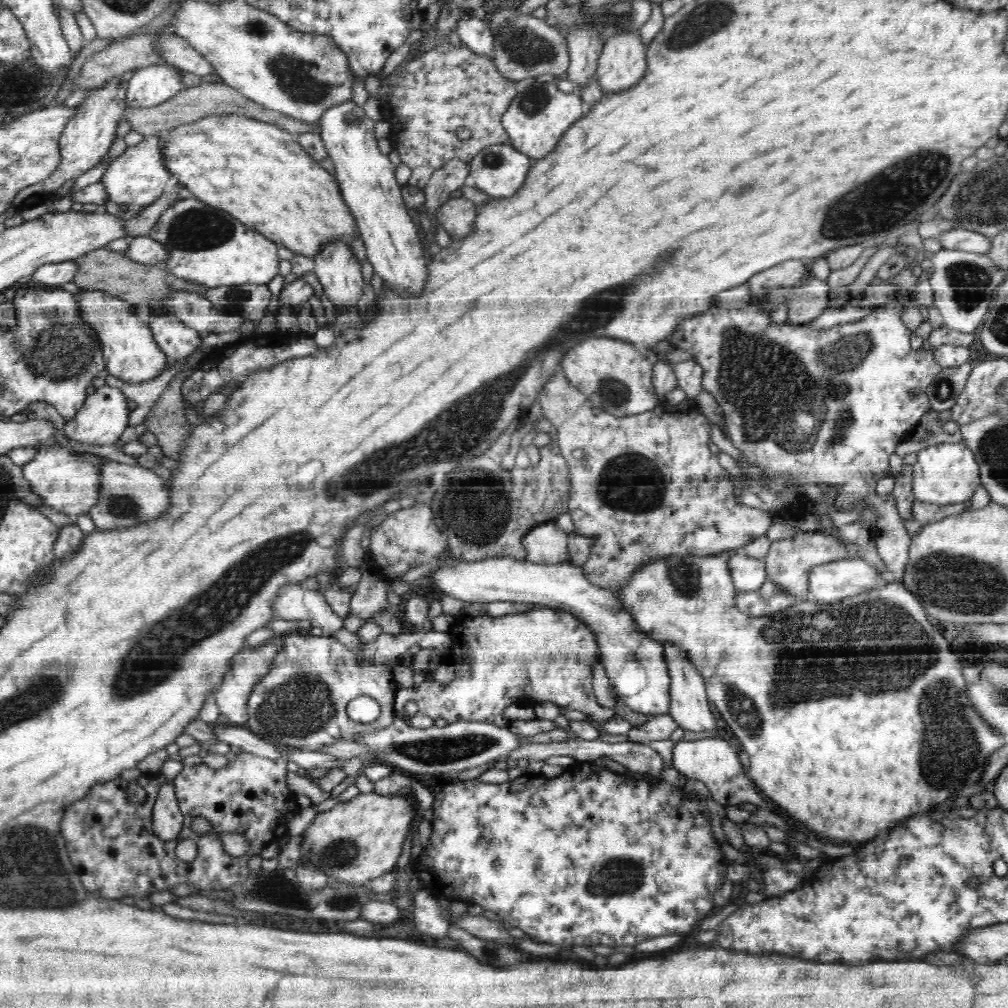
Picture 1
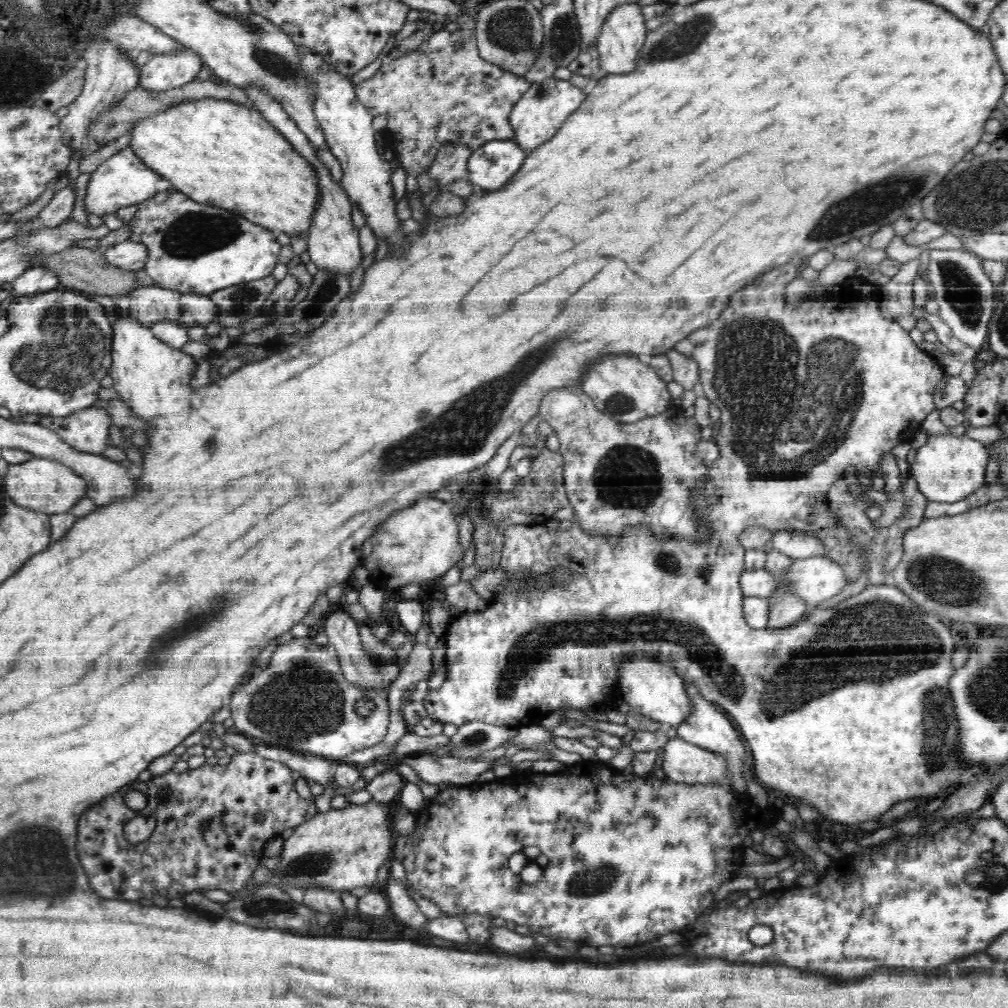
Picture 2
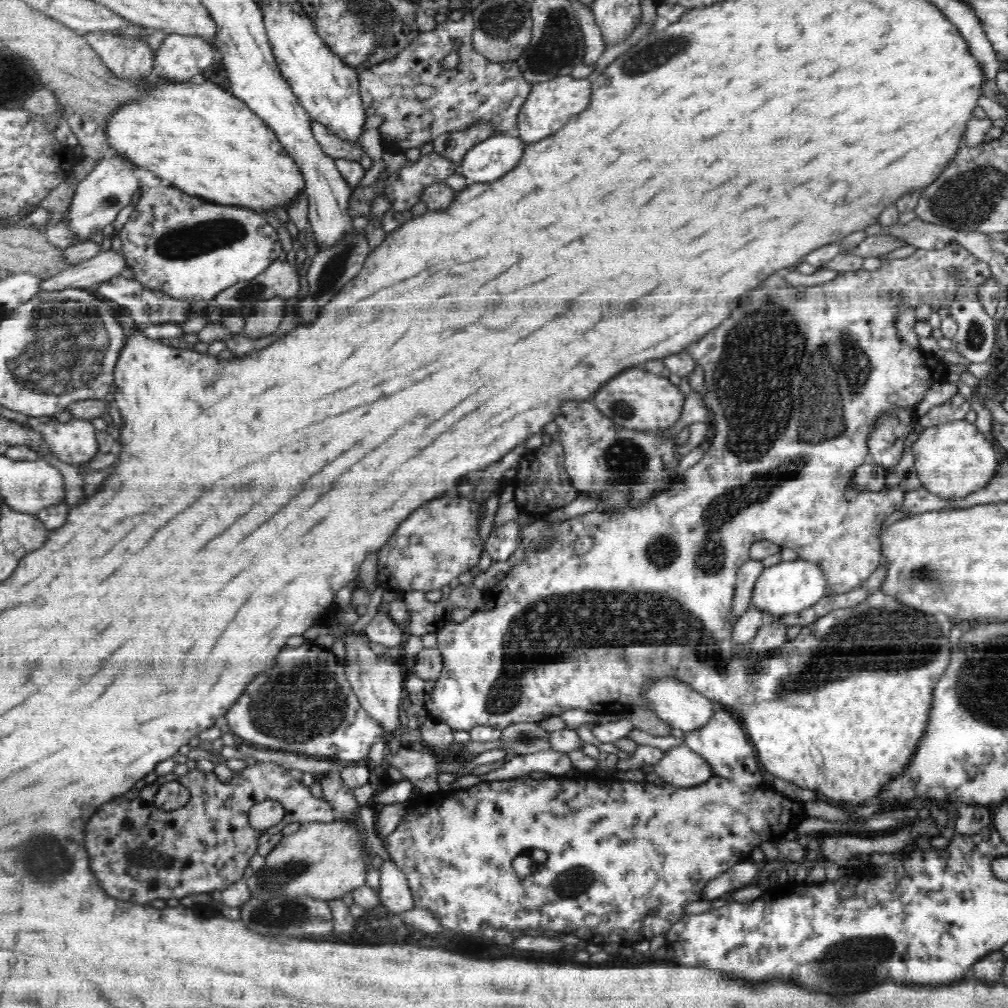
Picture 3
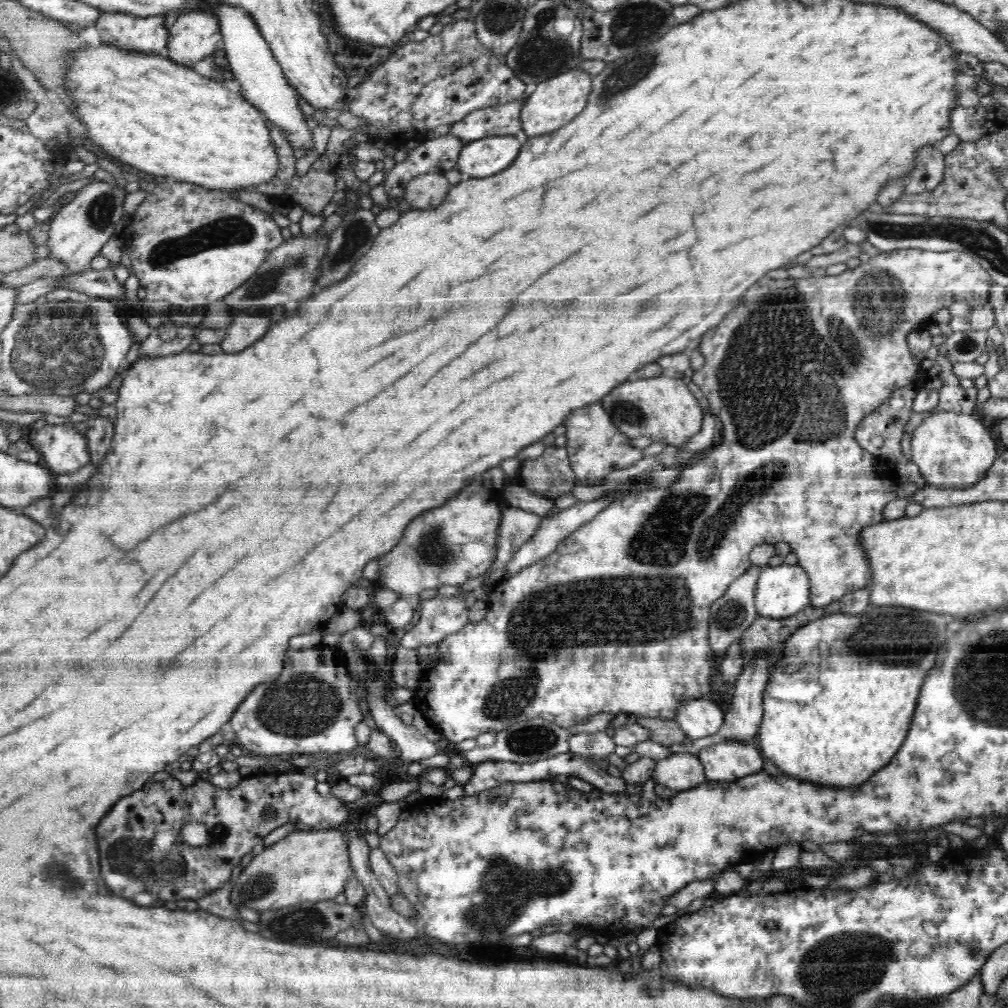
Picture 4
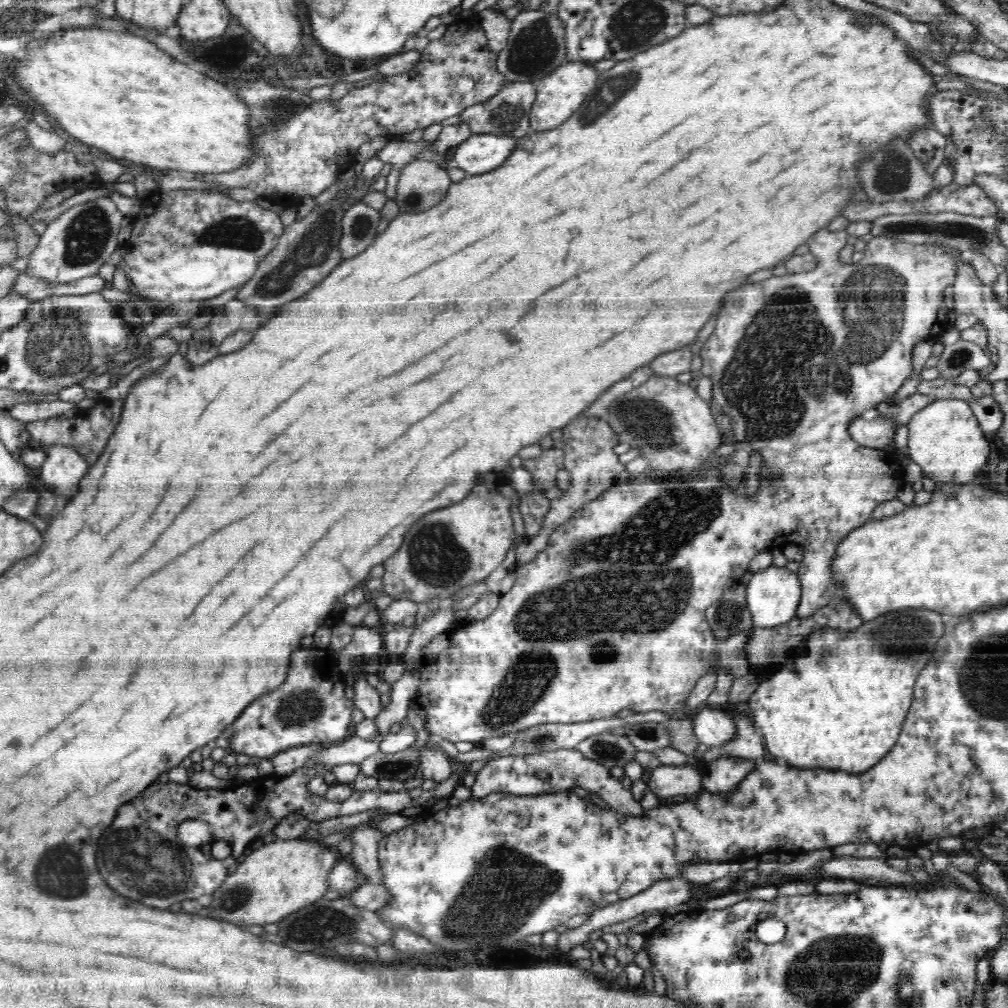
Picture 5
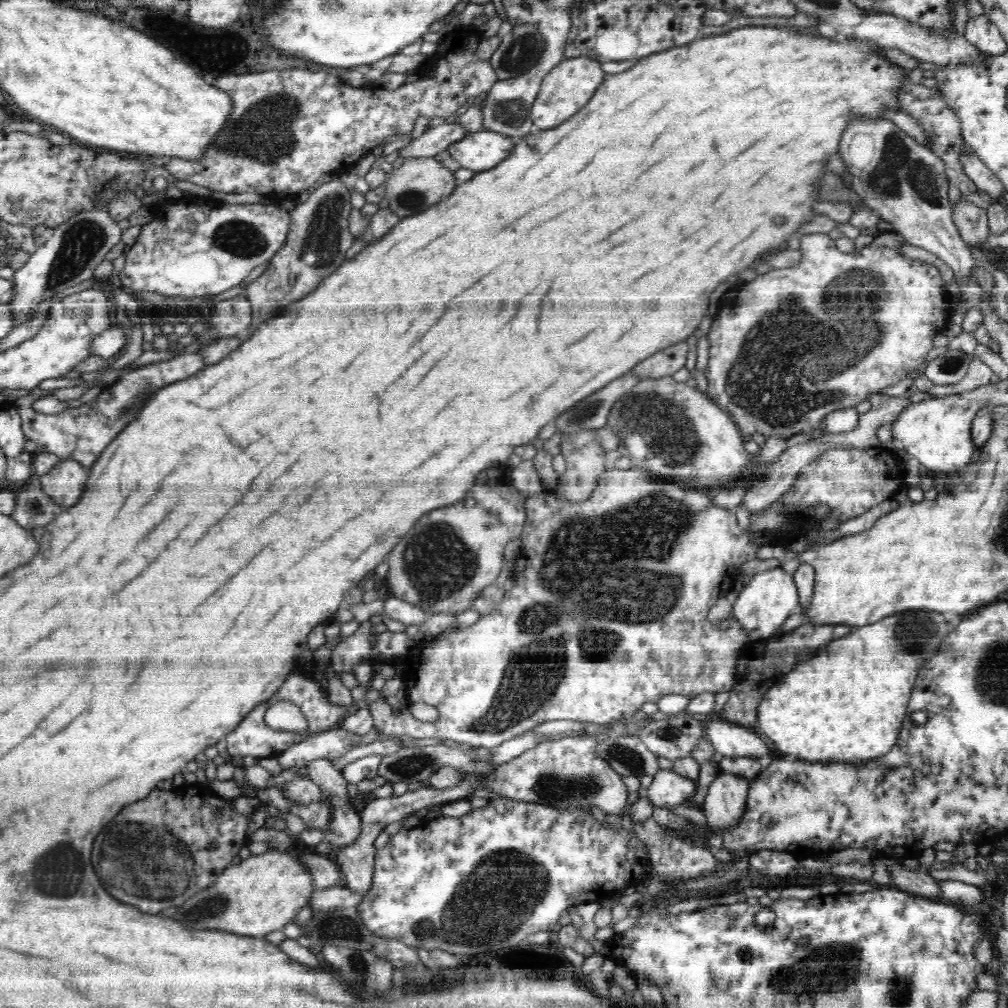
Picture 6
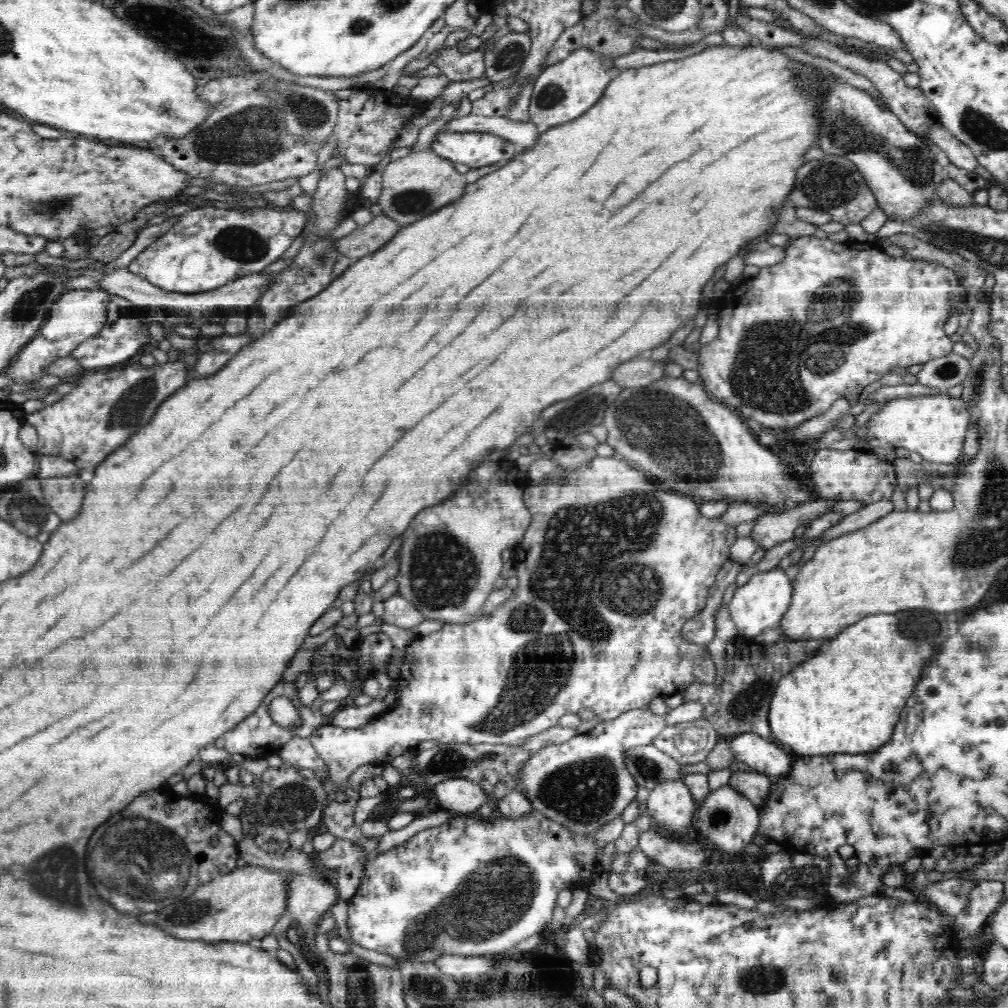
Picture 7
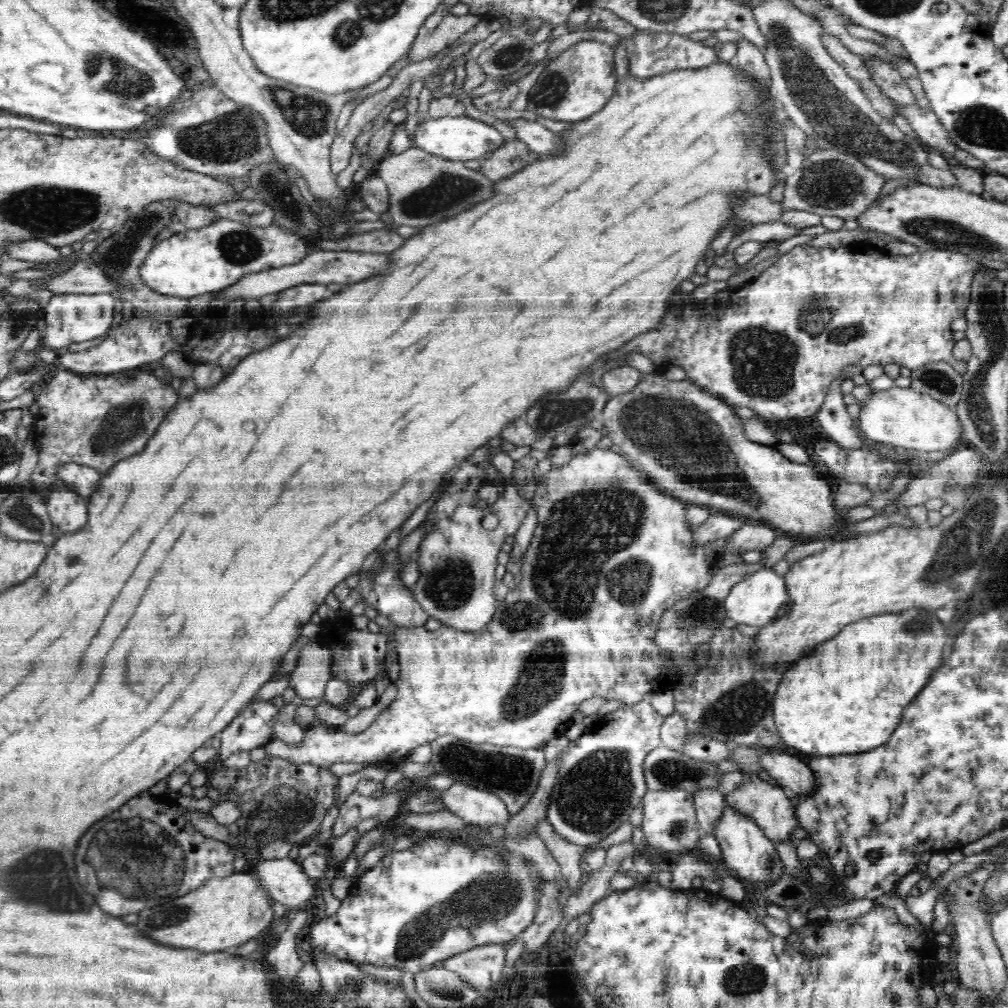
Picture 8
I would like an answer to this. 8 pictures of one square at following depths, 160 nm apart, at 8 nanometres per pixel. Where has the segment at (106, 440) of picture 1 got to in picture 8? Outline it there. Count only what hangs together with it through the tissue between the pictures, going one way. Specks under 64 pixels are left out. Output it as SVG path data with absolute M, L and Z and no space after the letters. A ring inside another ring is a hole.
M59 485L50 492L45 498L45 504L56 535L74 532L86 524L86 500L65 485Z

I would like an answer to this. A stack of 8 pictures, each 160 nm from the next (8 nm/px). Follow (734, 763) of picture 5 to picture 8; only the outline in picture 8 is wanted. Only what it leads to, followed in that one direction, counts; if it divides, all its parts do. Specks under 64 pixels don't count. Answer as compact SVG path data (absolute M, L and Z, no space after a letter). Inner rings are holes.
M726 804L722 814L713 826L713 835L719 842L722 860L729 869L736 870L737 877L744 877L751 882L776 882L785 866L776 852L774 843L762 832L753 818L732 809Z

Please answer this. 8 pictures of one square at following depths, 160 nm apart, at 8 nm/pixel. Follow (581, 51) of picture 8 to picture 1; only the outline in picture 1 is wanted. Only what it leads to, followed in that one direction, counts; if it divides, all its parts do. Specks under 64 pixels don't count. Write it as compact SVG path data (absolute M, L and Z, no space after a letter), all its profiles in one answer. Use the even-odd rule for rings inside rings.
M555 81L535 82L512 100L511 107L503 114L502 123L513 147L528 155L532 161L536 161L546 153L552 152L569 125L580 120L588 110L588 105L584 103L579 92L561 92Z

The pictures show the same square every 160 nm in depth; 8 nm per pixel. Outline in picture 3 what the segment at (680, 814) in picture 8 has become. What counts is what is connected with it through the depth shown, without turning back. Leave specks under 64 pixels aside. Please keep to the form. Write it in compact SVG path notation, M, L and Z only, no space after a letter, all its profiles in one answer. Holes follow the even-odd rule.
M686 745L665 750L663 757L655 764L654 771L675 789L693 787L714 776L708 761Z

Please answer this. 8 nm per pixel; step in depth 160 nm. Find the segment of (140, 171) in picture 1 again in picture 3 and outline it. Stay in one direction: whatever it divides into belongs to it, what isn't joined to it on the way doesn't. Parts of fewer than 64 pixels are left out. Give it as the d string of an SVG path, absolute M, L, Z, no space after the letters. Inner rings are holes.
M116 155L114 160L102 159L77 185L70 204L70 230L78 236L78 240L88 240L92 232L102 230L112 224L116 214L128 206L136 190L140 188L140 179L134 171L130 160ZM114 160L120 160L114 164Z

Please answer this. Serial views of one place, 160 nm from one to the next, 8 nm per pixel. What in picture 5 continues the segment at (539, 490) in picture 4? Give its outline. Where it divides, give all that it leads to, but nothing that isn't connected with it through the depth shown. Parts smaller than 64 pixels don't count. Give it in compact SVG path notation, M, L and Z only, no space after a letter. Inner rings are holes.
M562 449L545 450L537 458L523 460L522 467L532 473L537 488L556 487L556 475L564 467L564 452Z

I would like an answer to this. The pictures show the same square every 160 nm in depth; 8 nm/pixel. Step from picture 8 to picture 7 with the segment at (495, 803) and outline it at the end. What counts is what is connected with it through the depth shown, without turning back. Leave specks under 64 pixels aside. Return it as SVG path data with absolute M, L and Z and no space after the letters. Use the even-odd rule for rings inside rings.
M465 778L446 779L431 786L431 789L439 804L452 812L472 814L482 804L486 804L485 790L479 784Z

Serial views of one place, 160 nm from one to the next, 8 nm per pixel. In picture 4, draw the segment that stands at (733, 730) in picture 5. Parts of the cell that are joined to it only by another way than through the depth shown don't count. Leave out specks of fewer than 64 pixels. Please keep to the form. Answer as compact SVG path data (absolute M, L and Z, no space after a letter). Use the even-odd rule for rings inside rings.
M708 698L686 699L676 711L675 722L691 739L704 739L718 734L725 714Z

